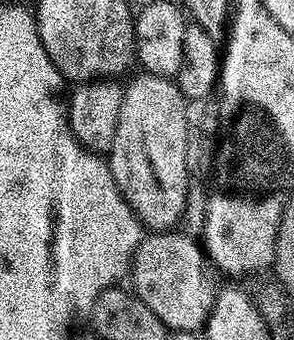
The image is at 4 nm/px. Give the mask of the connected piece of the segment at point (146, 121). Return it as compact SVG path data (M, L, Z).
M146 71L140 72L140 74L140 77L133 78L129 83L126 82L123 91L123 102L121 103L121 115L117 119L117 135L113 135L113 143L106 154L105 160L111 169L111 174L121 191L121 195L125 199L125 203L129 203L129 207L137 214L143 226L151 231L171 231L178 226L175 225L178 221L182 222L184 220L187 211L187 188L191 186L193 176L192 170L189 168L189 161L187 165L187 152L191 149L190 143L187 142L187 108L189 108L189 102L172 78L158 77Z

